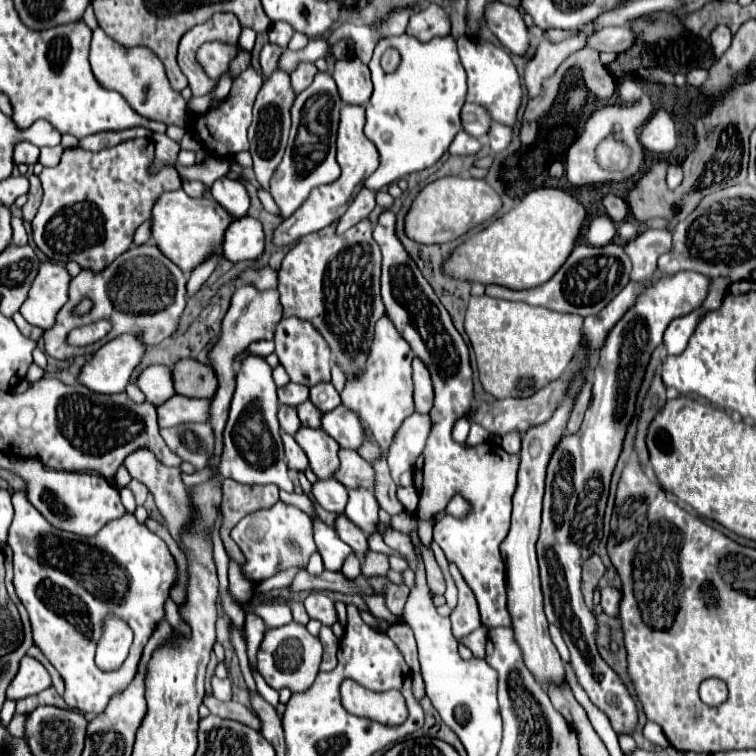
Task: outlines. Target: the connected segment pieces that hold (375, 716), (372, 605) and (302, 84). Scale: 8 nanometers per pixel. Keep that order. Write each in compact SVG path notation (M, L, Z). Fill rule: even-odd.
M345 679L340 694L344 709L356 717L366 717L384 725L402 725L408 717L404 697L398 691L376 693Z
M374 593L374 595L362 595L362 599L366 601L366 605L368 605L368 611L372 613L372 615L376 615L376 617L382 617L382 619L386 619L388 623L396 623L396 621L402 621L400 617L392 617L390 615L390 611L386 609L386 605L384 605L384 595L382 593Z
M302 61L302 63L298 63L298 67L290 73L294 91L296 91L296 93L300 93L302 89L306 89L306 87L314 81L316 73L318 73L318 69L316 69L316 65L314 65L314 63L304 63L304 61Z

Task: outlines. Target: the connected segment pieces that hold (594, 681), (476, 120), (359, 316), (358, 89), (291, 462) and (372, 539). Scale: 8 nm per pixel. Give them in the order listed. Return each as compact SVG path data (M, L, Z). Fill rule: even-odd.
M680 271L648 285L636 297L636 303L610 329L604 345L600 347L598 365L592 377L592 401L586 409L580 431L566 435L548 463L542 527L536 543L544 611L548 623L554 623L562 631L564 643L570 649L570 663L578 683L584 687L592 703L610 717L616 733L634 733L636 703L622 685L620 677L602 661L596 649L596 619L580 593L582 563L596 551L602 539L602 517L612 469L622 451L626 425L632 419L636 393L642 383L650 353L662 343L662 335L670 319L682 317L686 311L698 307L702 295L706 295L706 285L708 277L694 271Z
M466 103L462 107L462 129L474 137L484 137L490 129L490 115L486 115L484 107L478 107L474 103Z
M366 219L360 221L350 231L346 231L346 235L336 235L334 227L336 223L314 235L306 235L306 239L300 239L290 249L278 273L278 291L280 291L280 303L284 307L282 315L310 321L316 327L316 331L326 339L334 355L334 363L344 371L344 375L358 377L366 367L366 359L374 341L374 325L386 313L384 303L380 299L382 255L378 251L378 243L374 243L372 239L370 221Z
M358 57L336 61L332 79L338 85L340 97L350 105L364 105L366 99L370 99L372 95L370 71Z
M282 433L282 441L284 441L284 451L286 451L286 461L288 461L288 469L290 471L306 471L308 467L308 459L306 453L302 451L302 447L298 447L298 443L294 441L294 437Z
M379 533L368 536L368 544L370 551L387 553L391 556L399 556L397 552L390 549L390 547L384 543L383 537Z

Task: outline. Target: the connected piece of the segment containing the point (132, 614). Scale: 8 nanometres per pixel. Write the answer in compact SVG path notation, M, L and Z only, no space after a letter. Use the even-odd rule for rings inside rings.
M24 489L12 493L12 503L14 519L8 529L8 545L14 555L14 589L28 611L34 645L40 647L40 651L64 679L66 691L62 697L66 705L74 711L78 709L82 713L98 715L106 709L110 697L122 687L126 687L126 683L130 683L130 679L136 675L142 649L150 639L158 619L162 619L162 603L168 599L168 591L176 581L176 563L166 543L158 535L148 531L146 525L138 523L132 513L126 513L122 519L106 523L106 527L102 527L102 531L94 537L80 537L54 529L28 501ZM108 613L116 613L126 619L126 623L134 631L134 643L124 665L118 671L104 673L94 663L94 651L96 641L102 633L102 619Z

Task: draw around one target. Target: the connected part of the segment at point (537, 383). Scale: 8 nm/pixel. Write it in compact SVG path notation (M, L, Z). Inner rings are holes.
M488 295L472 297L464 315L464 331L476 353L482 389L496 399L530 397L556 381L578 349L582 321L578 315L530 307L528 303L506 303Z

